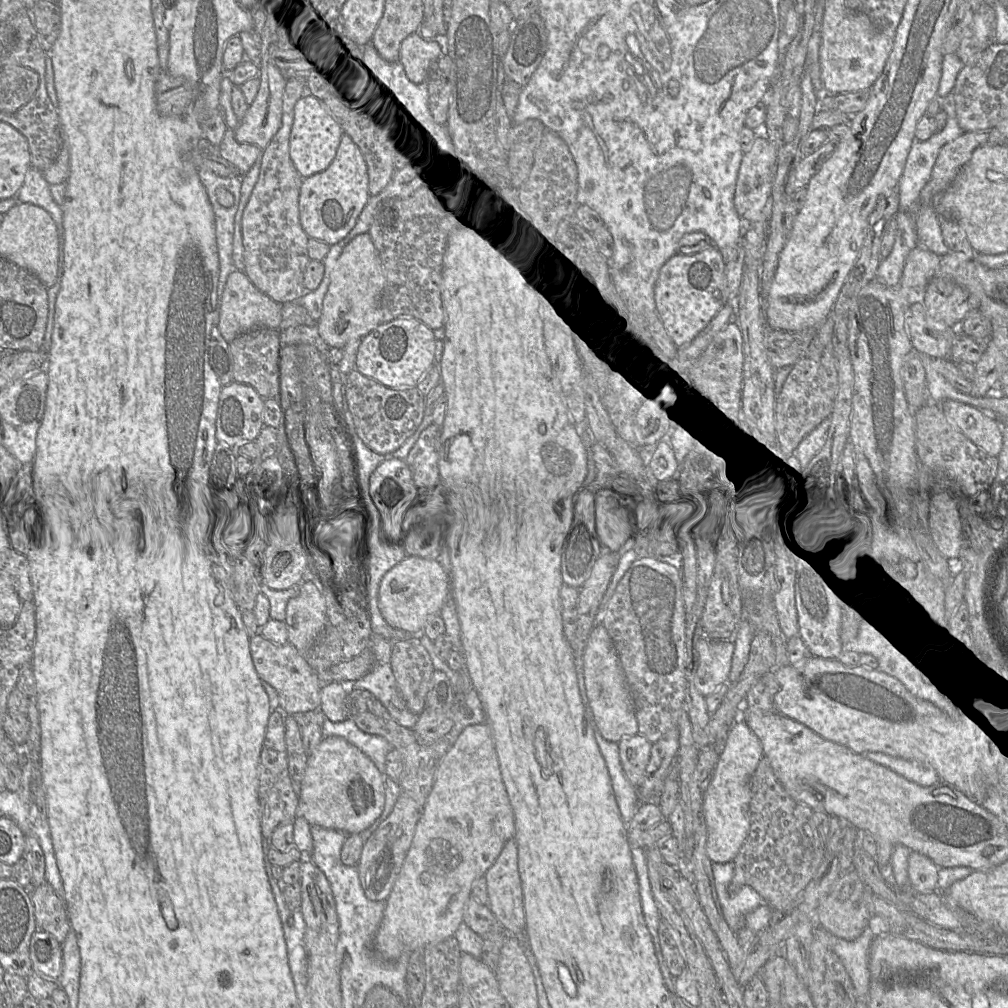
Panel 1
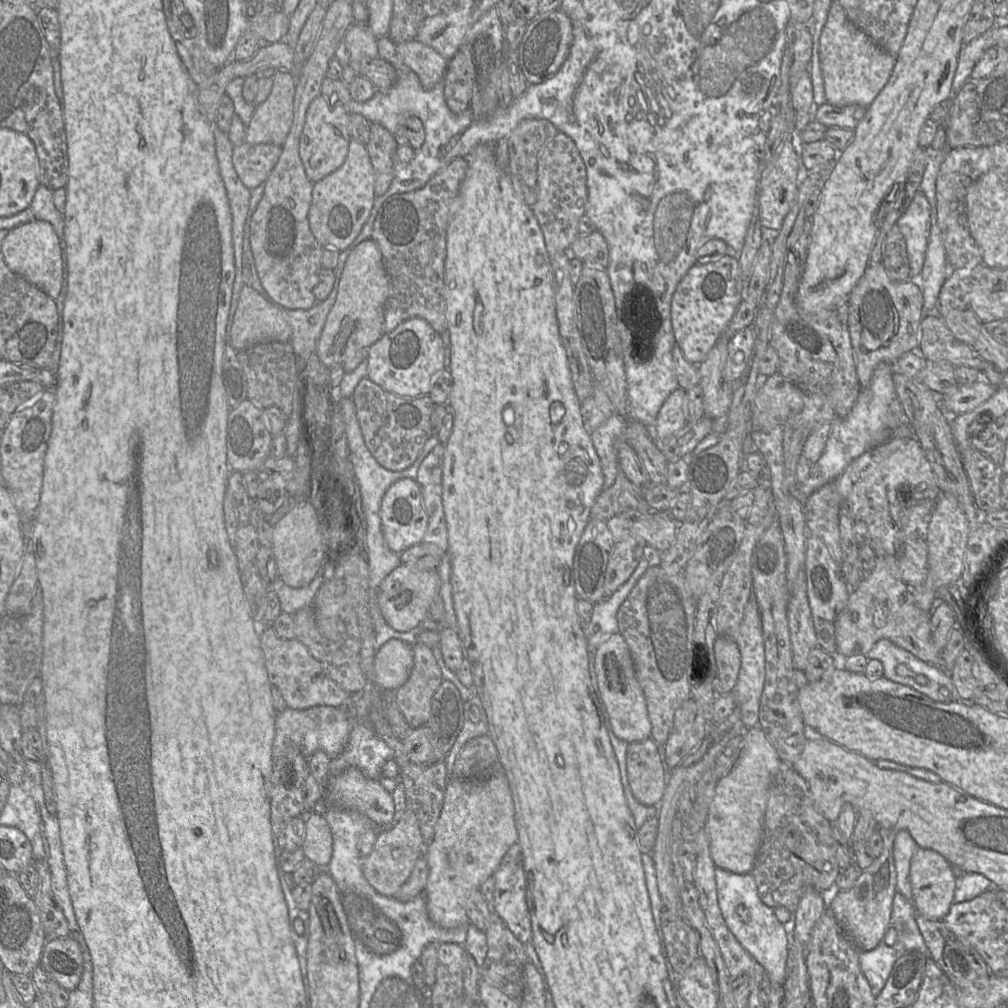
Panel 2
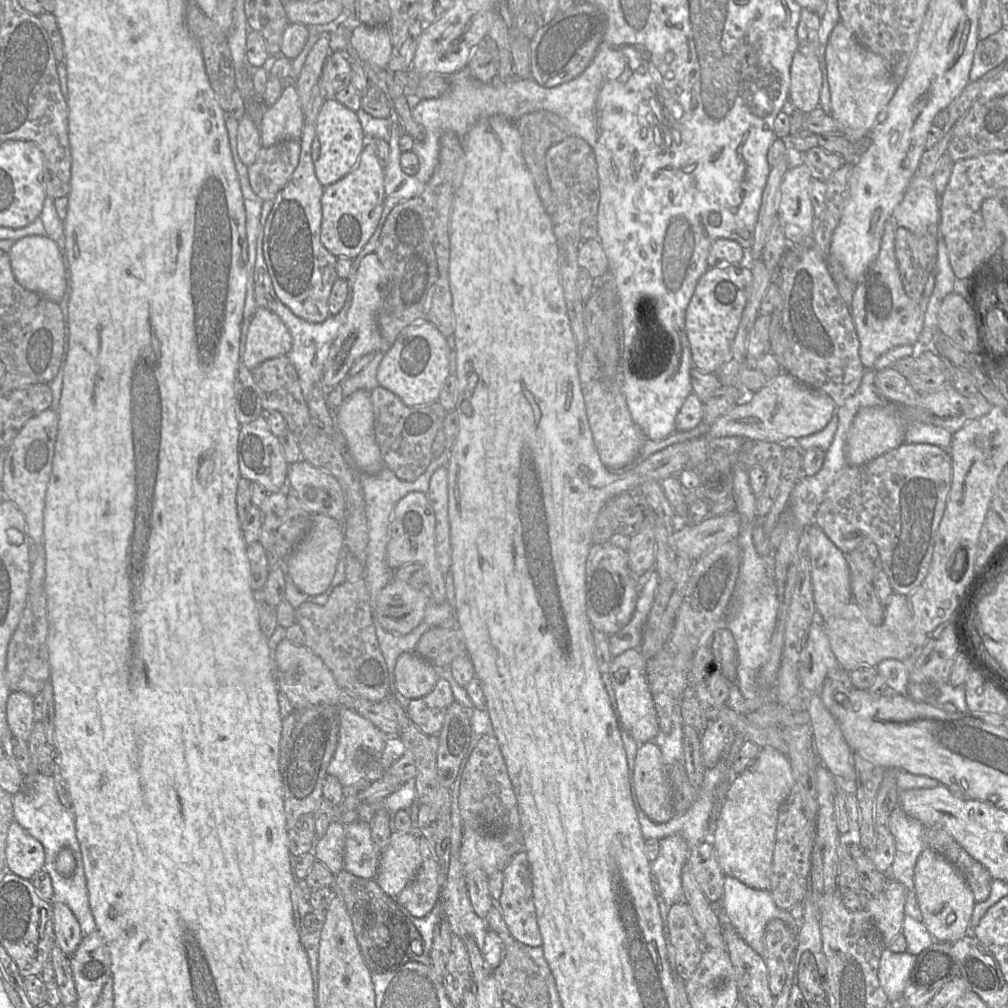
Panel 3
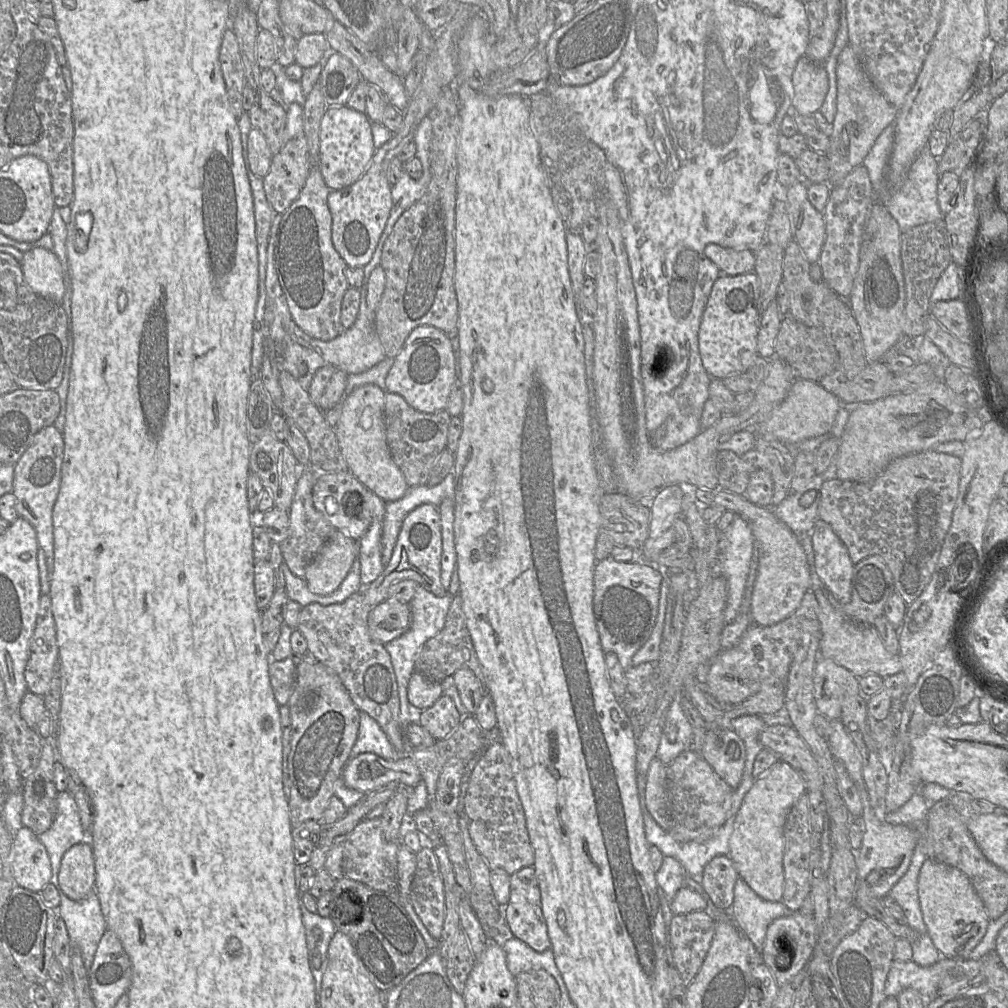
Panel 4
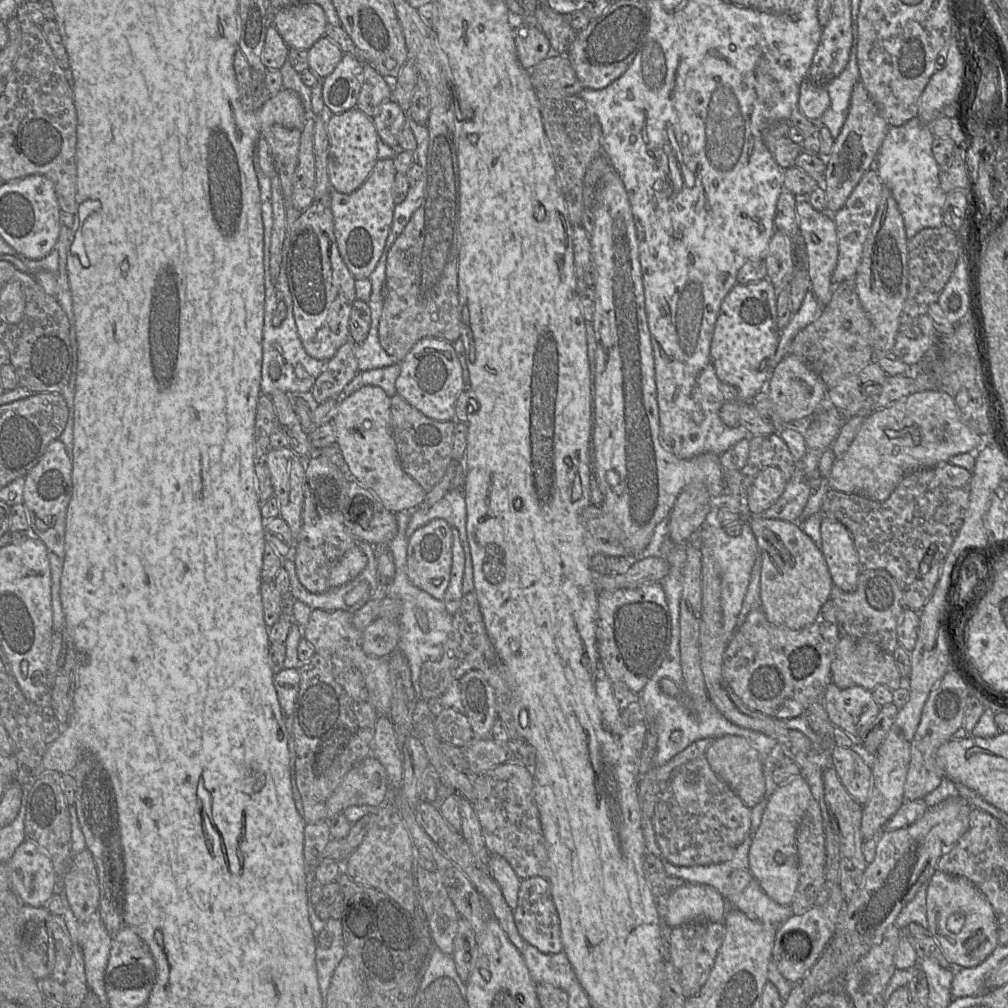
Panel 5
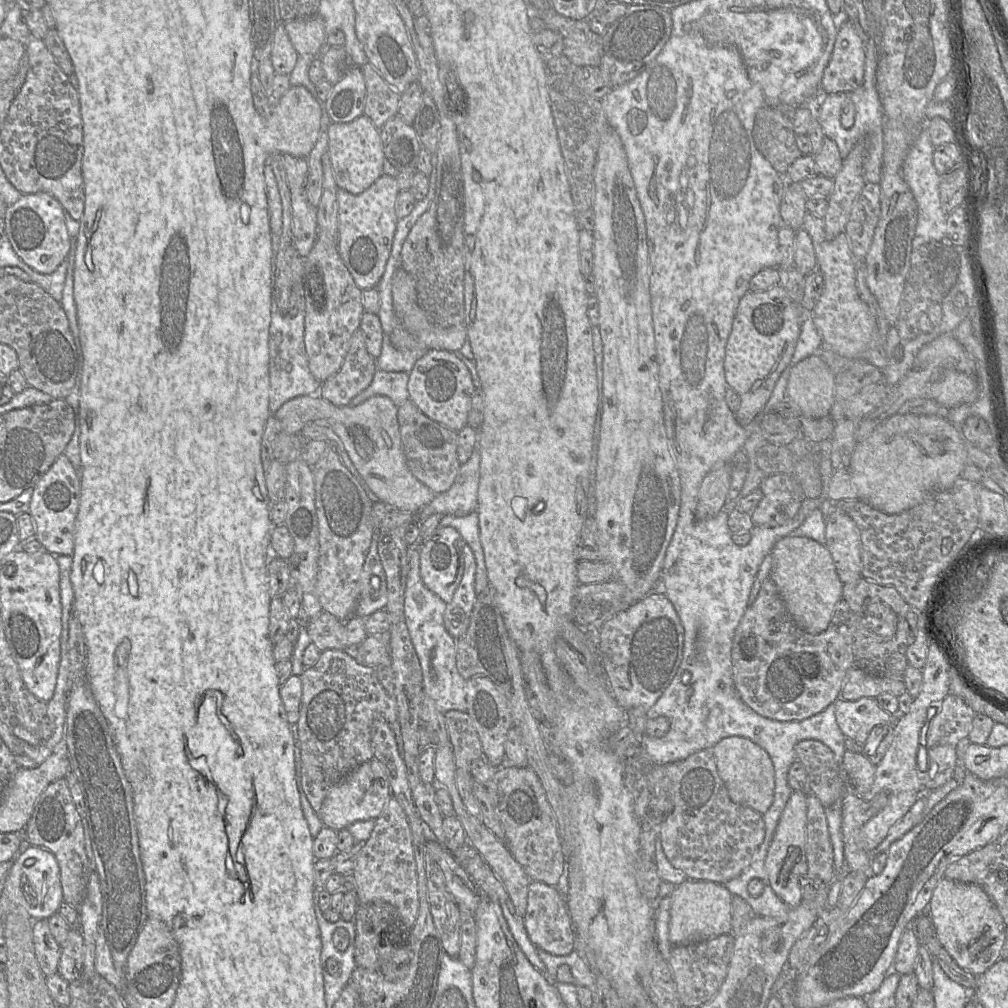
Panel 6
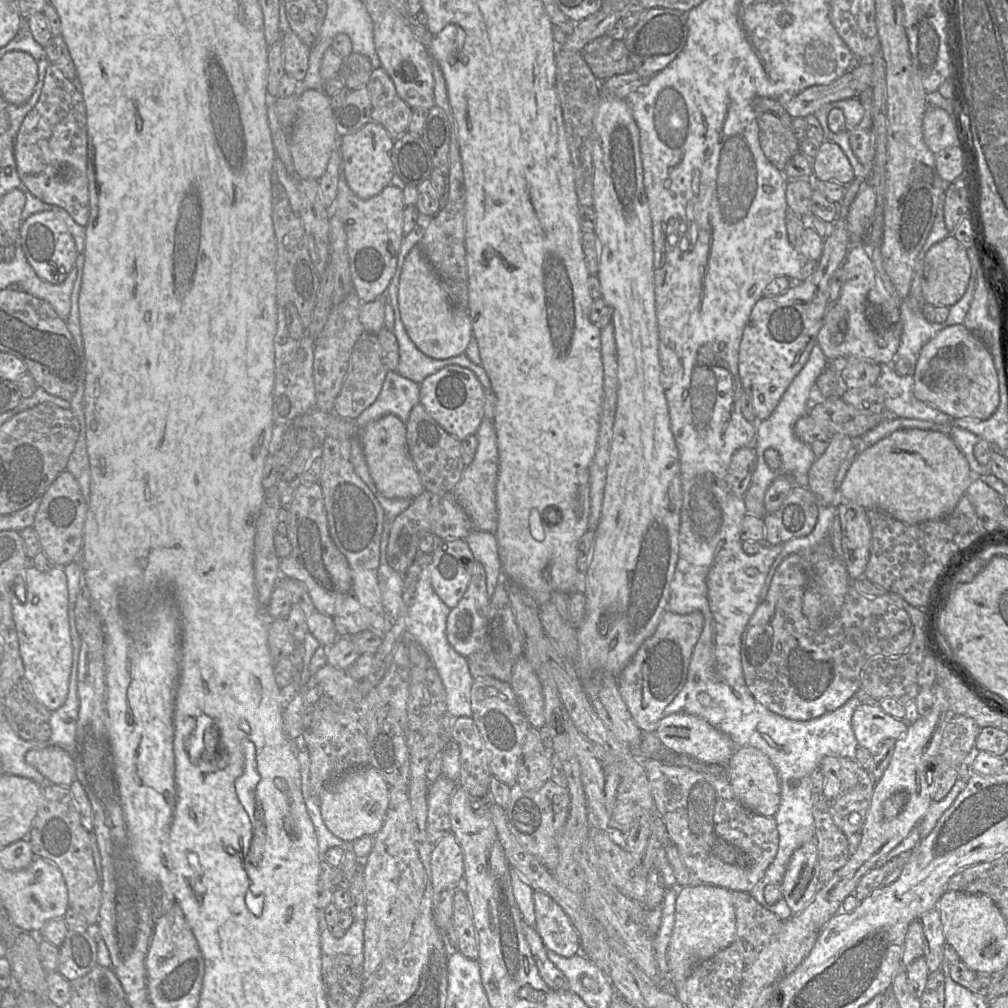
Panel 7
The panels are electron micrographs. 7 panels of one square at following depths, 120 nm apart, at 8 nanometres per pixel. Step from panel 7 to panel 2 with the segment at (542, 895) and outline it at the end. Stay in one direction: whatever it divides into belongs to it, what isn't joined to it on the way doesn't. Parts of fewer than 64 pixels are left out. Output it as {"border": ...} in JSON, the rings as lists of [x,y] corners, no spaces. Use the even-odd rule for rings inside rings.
{"border":[[[513,844],[493,874],[493,910],[523,944],[532,941],[531,915],[526,901],[527,879],[520,844]]]}

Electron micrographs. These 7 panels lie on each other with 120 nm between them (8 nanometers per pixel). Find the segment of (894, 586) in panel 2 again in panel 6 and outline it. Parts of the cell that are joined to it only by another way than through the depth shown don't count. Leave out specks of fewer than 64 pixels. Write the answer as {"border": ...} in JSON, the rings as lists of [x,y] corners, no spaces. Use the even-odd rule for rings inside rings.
{"border":[[[851,668],[845,676],[840,697],[849,701],[863,697],[877,698],[883,693],[899,697],[906,691],[903,679],[877,677],[860,668]]]}

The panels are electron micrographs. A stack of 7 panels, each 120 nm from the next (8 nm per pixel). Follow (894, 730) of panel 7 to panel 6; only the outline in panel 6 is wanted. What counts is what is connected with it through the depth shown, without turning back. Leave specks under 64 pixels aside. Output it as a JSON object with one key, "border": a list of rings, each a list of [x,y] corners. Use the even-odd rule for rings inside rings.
{"border":[[[839,697],[834,705],[841,731],[860,744],[866,742],[876,725],[893,724],[894,727],[894,717],[878,704],[876,698],[863,697],[849,701]]]}

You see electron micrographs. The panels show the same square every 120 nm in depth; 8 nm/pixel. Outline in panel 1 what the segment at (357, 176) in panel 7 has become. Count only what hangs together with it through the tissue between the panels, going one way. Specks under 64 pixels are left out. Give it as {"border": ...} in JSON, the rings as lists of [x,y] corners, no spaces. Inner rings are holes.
{"border":[[[308,92],[294,108],[294,122],[289,141],[290,157],[303,178],[326,170],[334,160],[344,129],[340,121],[322,100]]]}

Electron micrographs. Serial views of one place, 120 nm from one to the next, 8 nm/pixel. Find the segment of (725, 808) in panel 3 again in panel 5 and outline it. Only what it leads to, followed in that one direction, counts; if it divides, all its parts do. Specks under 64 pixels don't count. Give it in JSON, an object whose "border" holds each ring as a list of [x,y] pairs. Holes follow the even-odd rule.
{"border":[[[802,775],[792,779],[787,784],[778,785],[772,795],[768,798],[761,823],[752,835],[752,843],[748,854],[748,869],[767,896],[780,905],[791,905],[798,886],[799,869],[796,835],[801,819],[812,798],[808,782]]]}

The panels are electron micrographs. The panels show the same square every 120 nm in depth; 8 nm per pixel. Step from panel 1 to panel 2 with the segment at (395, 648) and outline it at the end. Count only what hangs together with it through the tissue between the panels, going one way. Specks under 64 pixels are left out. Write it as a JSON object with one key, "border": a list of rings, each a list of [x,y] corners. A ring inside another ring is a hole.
{"border":[[[420,642],[410,645],[414,665],[407,681],[395,691],[395,699],[407,723],[416,728],[429,720],[432,697],[444,678],[431,648]]]}

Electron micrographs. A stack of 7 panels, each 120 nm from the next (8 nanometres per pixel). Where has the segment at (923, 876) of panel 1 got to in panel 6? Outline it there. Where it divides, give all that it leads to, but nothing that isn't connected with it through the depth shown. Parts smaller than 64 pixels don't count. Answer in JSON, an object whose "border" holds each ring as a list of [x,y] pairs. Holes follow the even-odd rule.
{"border":[[[943,877],[932,893],[927,914],[942,947],[963,970],[977,977],[1001,959],[1005,924],[997,907],[980,886]]]}

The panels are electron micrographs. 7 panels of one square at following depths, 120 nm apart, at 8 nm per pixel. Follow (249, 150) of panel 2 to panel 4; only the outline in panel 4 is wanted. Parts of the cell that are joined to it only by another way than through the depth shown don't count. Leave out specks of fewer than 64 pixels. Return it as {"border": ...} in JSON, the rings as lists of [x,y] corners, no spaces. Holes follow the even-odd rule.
{"border":[[[304,133],[289,140],[272,156],[269,173],[263,178],[263,187],[276,213],[284,213],[299,197],[310,169],[309,146]]]}

